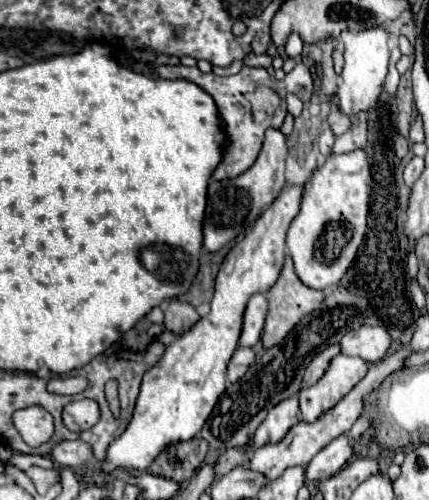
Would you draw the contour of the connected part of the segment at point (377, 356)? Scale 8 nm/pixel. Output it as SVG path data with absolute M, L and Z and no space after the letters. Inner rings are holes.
M361 326L359 330L351 330L341 340L343 354L357 356L367 364L379 362L389 354L391 336L383 326Z

